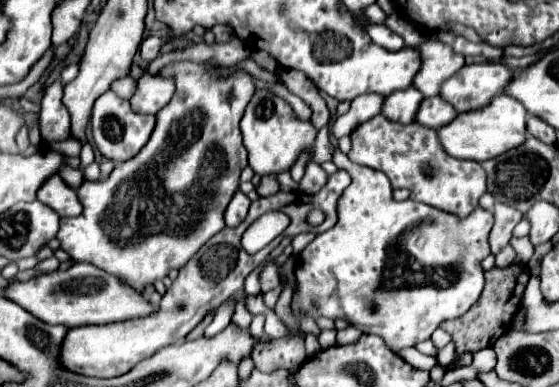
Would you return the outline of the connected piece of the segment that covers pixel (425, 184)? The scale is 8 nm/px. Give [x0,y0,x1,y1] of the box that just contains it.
[348,116,486,218]

